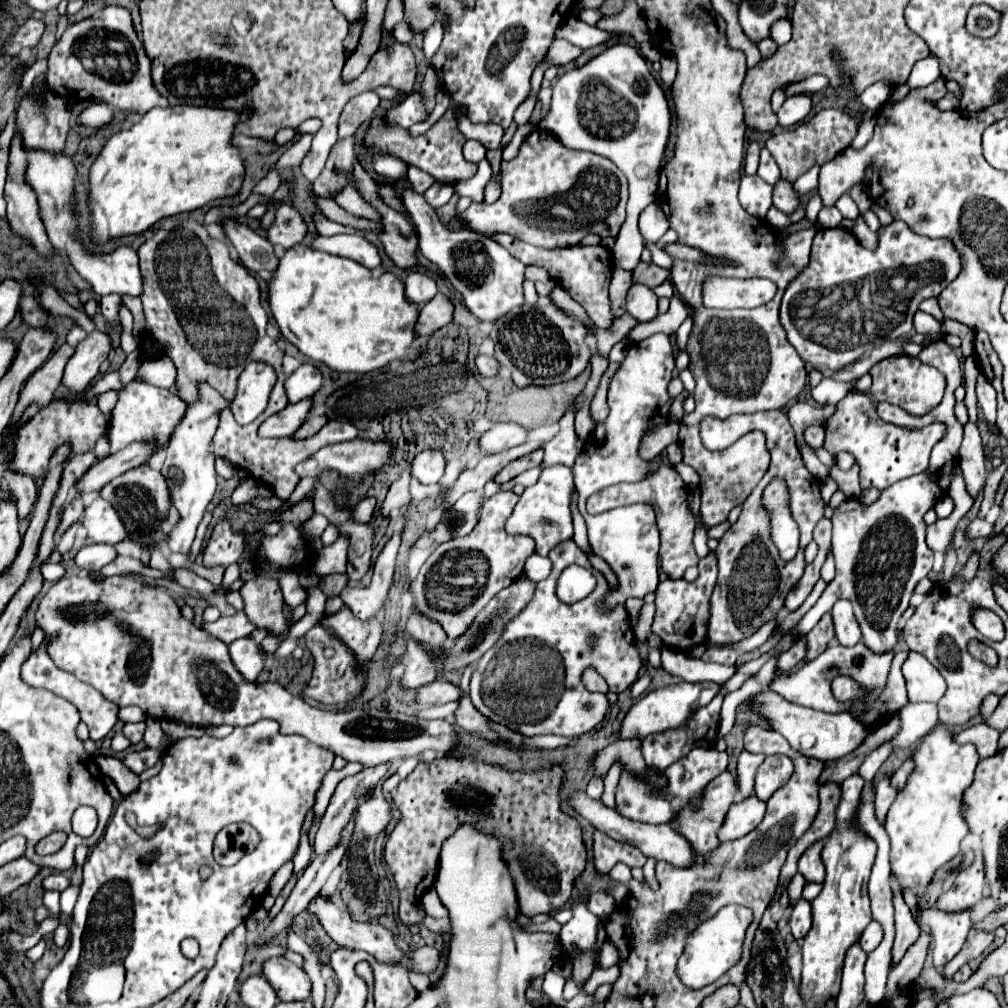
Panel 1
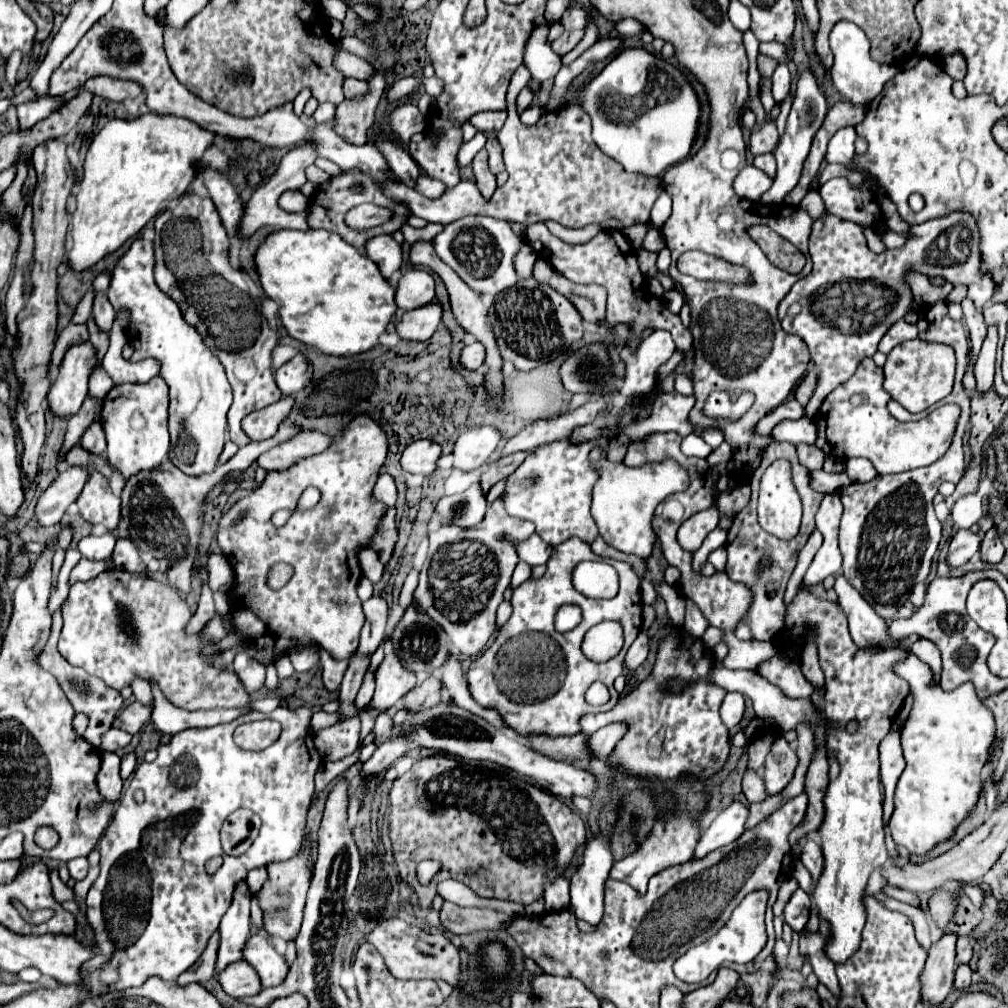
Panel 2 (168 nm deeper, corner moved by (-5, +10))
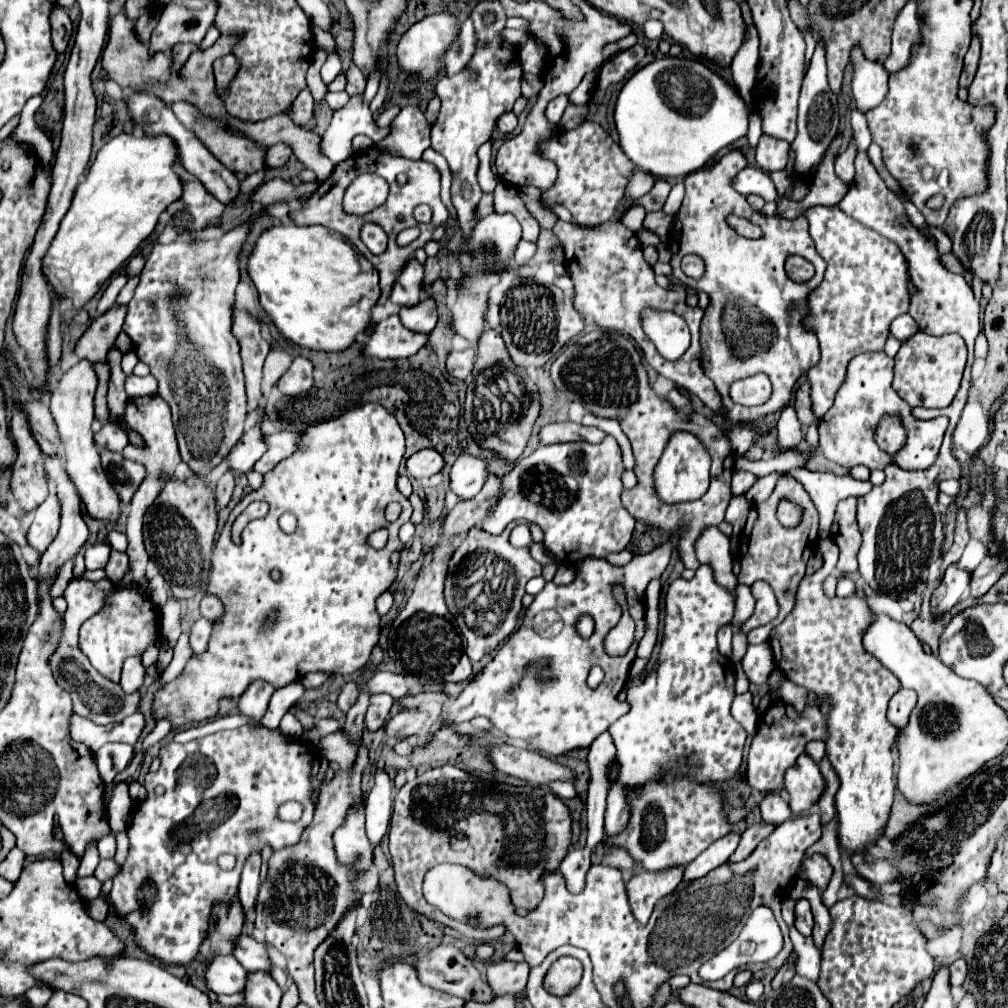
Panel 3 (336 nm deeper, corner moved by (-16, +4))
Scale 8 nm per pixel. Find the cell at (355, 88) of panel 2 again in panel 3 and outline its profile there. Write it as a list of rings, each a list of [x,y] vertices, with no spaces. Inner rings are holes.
[[[352,63],[346,75],[348,75],[348,85],[346,85],[348,95],[362,95],[366,89],[366,77],[362,75],[362,71]]]

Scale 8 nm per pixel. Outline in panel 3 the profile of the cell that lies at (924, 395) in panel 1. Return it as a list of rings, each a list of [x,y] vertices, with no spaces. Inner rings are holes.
[[[918,331],[914,337],[902,343],[894,361],[896,365],[892,387],[910,407],[948,407],[960,389],[962,373],[966,367],[966,343],[960,339],[960,335],[932,337],[924,331]]]

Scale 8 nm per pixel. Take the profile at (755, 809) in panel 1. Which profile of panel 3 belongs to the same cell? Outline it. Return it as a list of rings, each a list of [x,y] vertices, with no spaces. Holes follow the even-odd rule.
[[[728,833],[724,837],[720,837],[718,841],[714,841],[706,851],[702,851],[692,863],[688,863],[686,871],[684,871],[684,881],[688,879],[700,879],[704,875],[708,875],[712,869],[716,869],[718,865],[726,863],[730,859],[730,855],[736,851],[740,841],[738,833]]]

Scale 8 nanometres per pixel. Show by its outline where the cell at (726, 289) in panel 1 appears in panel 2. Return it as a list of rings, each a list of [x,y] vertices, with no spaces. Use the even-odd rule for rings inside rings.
[[[687,251],[677,259],[677,269],[683,275],[691,275],[695,279],[713,279],[725,283],[739,283],[749,279],[749,271],[731,263],[725,263],[713,255],[701,251]]]

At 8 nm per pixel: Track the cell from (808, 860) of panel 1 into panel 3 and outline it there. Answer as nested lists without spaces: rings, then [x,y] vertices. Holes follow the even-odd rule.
[[[814,853],[812,857],[808,857],[802,867],[800,867],[800,877],[812,881],[816,887],[826,889],[830,877],[832,877],[832,865],[826,861],[824,855]]]

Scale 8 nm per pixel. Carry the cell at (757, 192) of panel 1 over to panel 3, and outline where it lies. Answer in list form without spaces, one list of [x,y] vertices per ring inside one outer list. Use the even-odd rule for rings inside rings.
[[[746,167],[744,171],[740,171],[734,179],[734,189],[738,193],[742,193],[744,197],[758,195],[764,201],[776,201],[778,199],[774,183],[768,177],[768,173],[762,169],[756,169],[756,167]]]

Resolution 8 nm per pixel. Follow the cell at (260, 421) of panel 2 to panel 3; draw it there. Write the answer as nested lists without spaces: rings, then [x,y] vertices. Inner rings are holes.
[[[258,423],[258,425],[254,425],[250,431],[246,431],[242,435],[242,439],[236,443],[232,453],[228,455],[230,469],[234,469],[236,473],[250,471],[254,467],[254,463],[264,455],[266,449],[268,449],[268,445],[264,441],[262,425]]]

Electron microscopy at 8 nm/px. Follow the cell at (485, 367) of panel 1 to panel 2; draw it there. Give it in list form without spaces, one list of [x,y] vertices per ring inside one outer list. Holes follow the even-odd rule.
[[[479,341],[469,343],[469,345],[465,345],[465,347],[461,349],[459,363],[461,363],[465,369],[475,371],[475,369],[479,369],[479,367],[483,365],[483,361],[485,361],[485,349],[483,349],[483,345],[481,345]]]

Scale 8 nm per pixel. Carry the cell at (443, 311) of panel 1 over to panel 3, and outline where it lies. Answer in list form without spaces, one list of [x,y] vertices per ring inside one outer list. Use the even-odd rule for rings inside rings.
[[[392,315],[386,321],[380,321],[376,325],[370,341],[366,343],[364,353],[372,357],[386,357],[386,359],[412,357],[426,343],[428,343],[428,335],[420,335],[406,329],[400,317]]]

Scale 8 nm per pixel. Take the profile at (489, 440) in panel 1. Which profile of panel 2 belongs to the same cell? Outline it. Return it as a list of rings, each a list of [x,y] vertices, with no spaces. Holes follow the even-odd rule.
[[[475,427],[461,433],[453,447],[453,467],[461,471],[475,471],[487,463],[489,455],[499,443],[499,433],[493,427]]]

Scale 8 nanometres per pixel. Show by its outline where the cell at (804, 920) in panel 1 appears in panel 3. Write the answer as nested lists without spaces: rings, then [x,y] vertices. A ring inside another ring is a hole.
[[[798,899],[796,901],[796,929],[802,935],[812,935],[812,913],[810,913],[810,903],[806,899]]]

